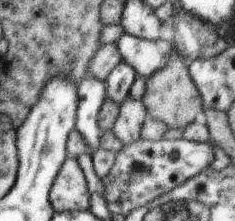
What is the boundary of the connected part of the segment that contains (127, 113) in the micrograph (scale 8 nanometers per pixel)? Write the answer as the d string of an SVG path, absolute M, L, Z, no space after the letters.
M127 97L120 105L120 112L112 131L126 146L141 139L141 128L148 116L141 100Z

